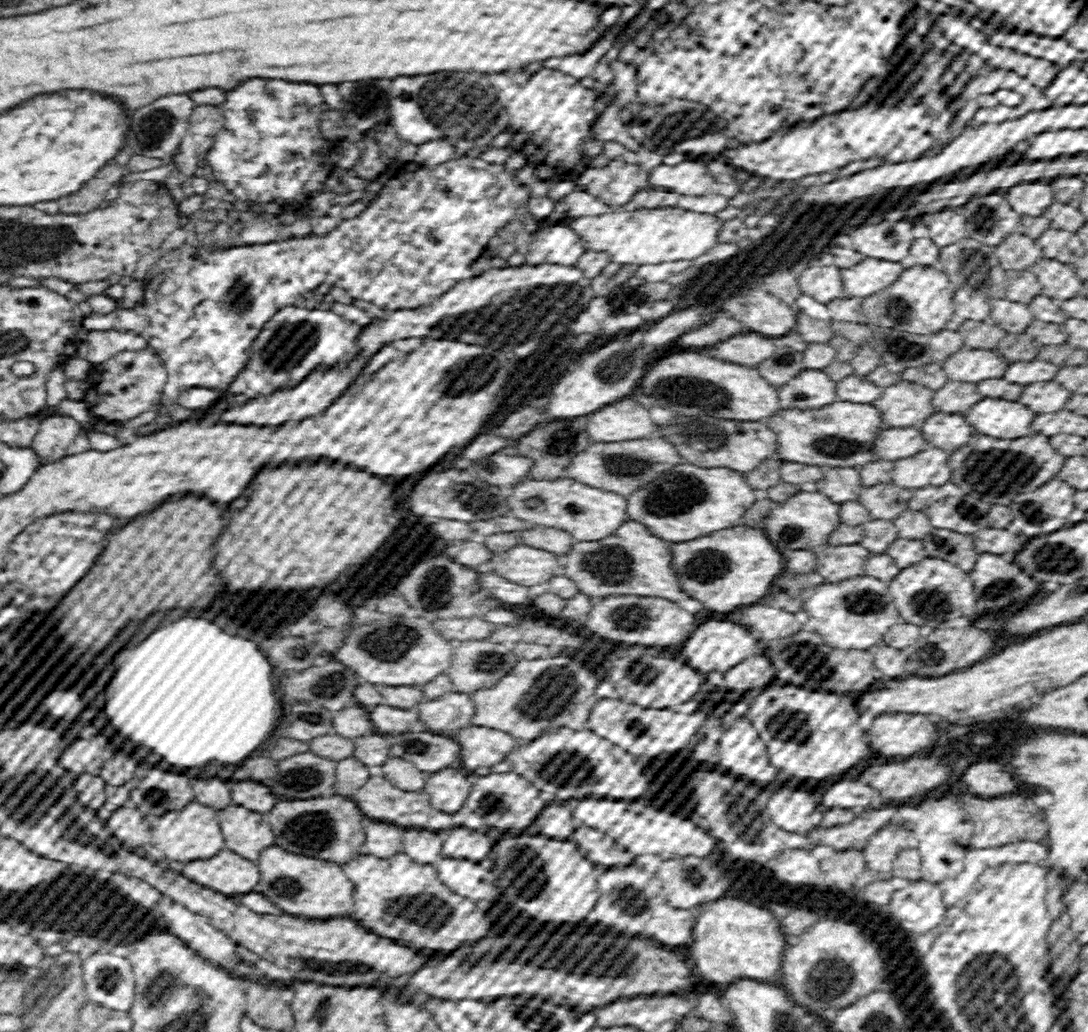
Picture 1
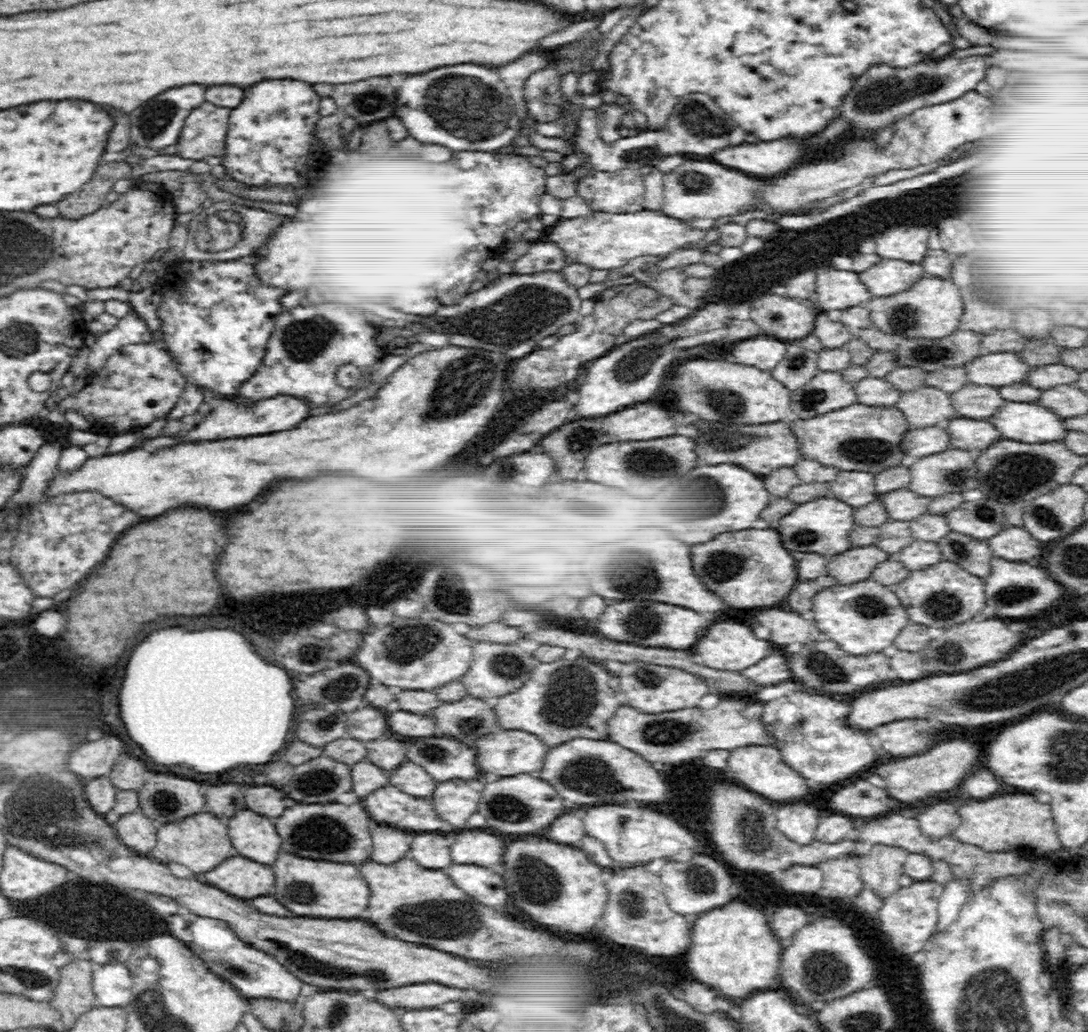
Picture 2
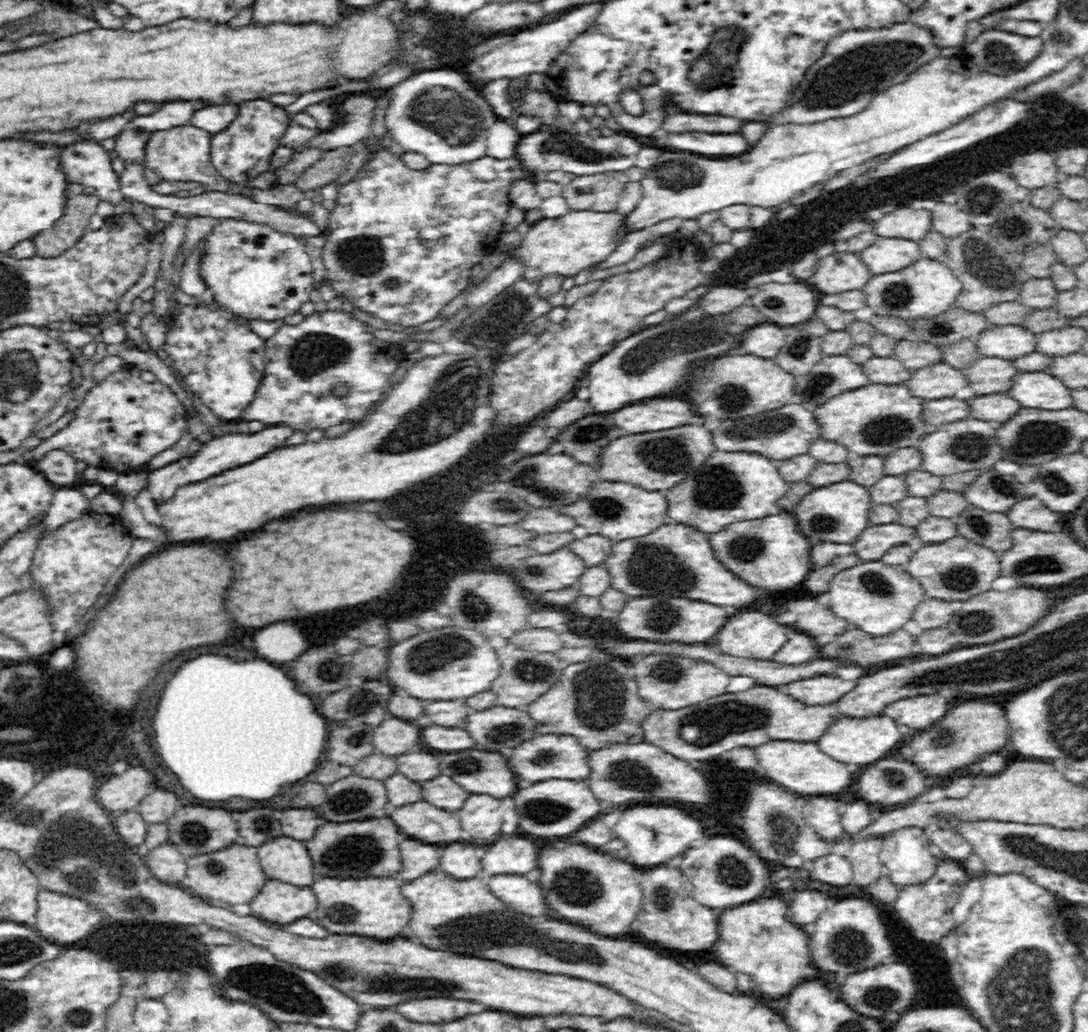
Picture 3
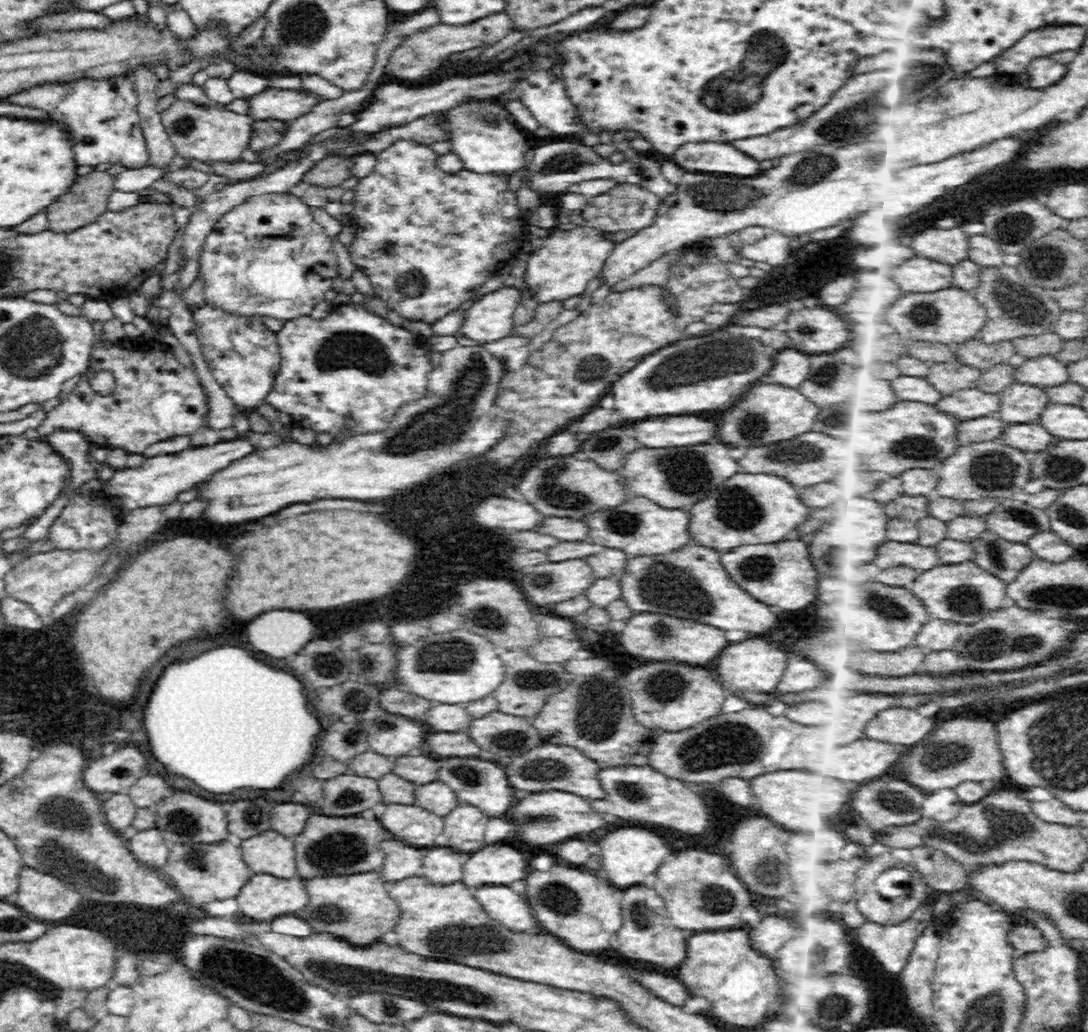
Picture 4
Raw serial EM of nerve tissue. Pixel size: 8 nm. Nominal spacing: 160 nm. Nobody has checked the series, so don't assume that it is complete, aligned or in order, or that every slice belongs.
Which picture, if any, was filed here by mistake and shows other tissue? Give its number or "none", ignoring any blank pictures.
none

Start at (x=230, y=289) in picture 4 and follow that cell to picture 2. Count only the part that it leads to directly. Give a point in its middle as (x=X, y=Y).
(x=290, y=260)

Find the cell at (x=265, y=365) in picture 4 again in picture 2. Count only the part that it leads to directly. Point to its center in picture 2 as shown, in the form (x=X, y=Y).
(x=217, y=318)

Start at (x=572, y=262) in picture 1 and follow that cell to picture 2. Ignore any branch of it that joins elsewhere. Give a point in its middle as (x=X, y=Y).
(x=543, y=256)

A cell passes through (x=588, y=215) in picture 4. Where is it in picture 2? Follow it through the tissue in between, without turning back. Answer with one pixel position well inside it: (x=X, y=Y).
(x=620, y=192)

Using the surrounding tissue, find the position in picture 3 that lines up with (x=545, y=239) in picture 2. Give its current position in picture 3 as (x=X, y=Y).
(x=526, y=240)

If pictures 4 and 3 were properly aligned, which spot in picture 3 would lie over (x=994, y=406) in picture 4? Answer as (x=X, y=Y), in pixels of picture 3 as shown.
(x=985, y=382)

